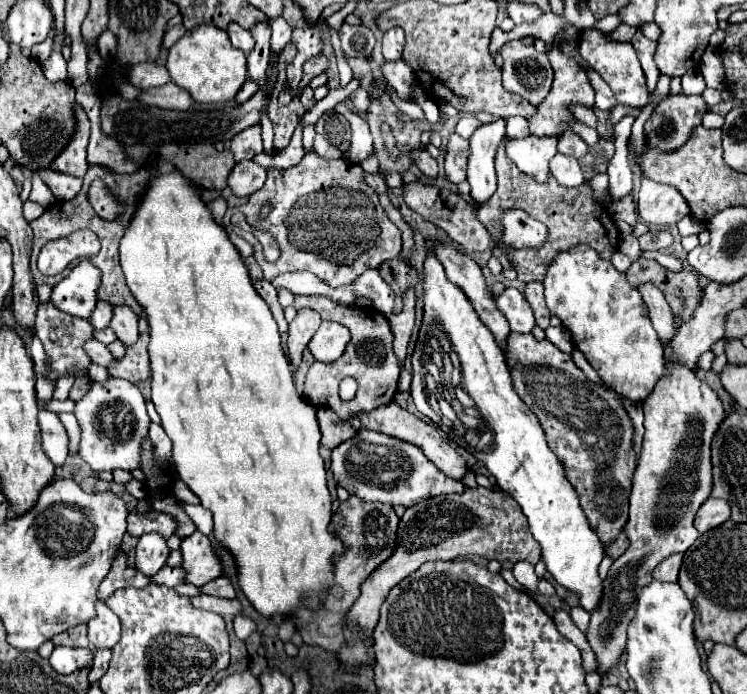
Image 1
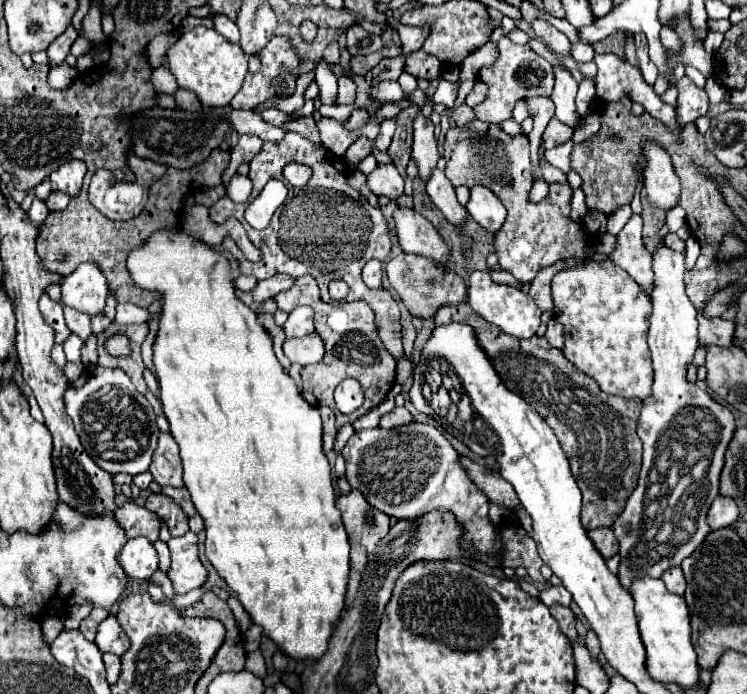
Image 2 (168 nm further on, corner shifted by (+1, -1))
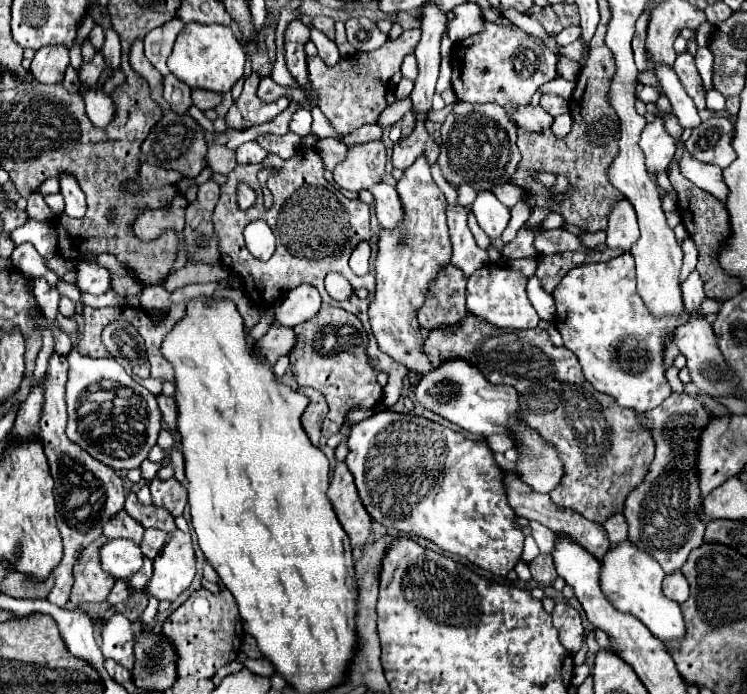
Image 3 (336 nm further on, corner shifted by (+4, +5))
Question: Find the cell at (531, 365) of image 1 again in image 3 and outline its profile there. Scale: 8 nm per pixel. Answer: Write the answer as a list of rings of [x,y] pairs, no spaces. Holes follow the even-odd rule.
[[[473,314],[465,316],[465,320],[455,326],[431,330],[423,350],[431,360],[431,364],[439,364],[439,360],[447,360],[447,358],[465,358],[471,364],[475,364],[493,384],[495,382],[511,384],[519,390],[523,418],[527,420],[527,424],[537,428],[543,434],[543,438],[549,440],[559,450],[563,458],[563,468],[565,468],[563,482],[559,488],[555,488],[555,492],[549,494],[557,506],[571,508],[595,522],[605,522],[609,516],[623,512],[623,502],[627,494],[631,492],[631,488],[639,486],[639,480],[643,480],[647,472],[647,464],[651,462],[655,444],[649,432],[645,428],[639,428],[639,424],[635,424],[635,410],[621,408],[619,404],[615,404],[611,396],[597,392],[591,386],[591,382],[585,380],[579,362],[575,360],[575,354],[571,350],[553,346],[549,334],[541,328],[503,330],[491,326],[485,320],[479,320]]]

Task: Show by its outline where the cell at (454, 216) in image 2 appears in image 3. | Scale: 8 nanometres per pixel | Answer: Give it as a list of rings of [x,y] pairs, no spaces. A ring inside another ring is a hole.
[[[447,206],[447,224],[449,224],[451,244],[453,244],[451,262],[457,268],[461,268],[465,276],[471,276],[475,270],[487,266],[491,260],[487,250],[475,244],[475,238],[467,224],[467,214],[469,210],[463,206]]]

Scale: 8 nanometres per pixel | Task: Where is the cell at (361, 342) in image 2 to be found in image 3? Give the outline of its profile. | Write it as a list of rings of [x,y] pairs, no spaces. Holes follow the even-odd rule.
[[[323,304],[311,320],[295,326],[295,332],[299,334],[299,344],[289,354],[291,368],[299,386],[311,386],[327,398],[329,412],[323,420],[321,432],[325,438],[329,438],[339,432],[349,410],[373,408],[383,400],[383,388],[377,382],[379,370],[367,356],[369,338],[355,314],[329,304]]]

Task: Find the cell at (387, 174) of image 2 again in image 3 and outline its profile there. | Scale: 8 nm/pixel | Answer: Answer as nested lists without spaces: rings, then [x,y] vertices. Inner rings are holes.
[[[383,142],[351,146],[347,158],[333,170],[335,182],[345,190],[367,190],[381,182],[385,174],[387,152]]]

